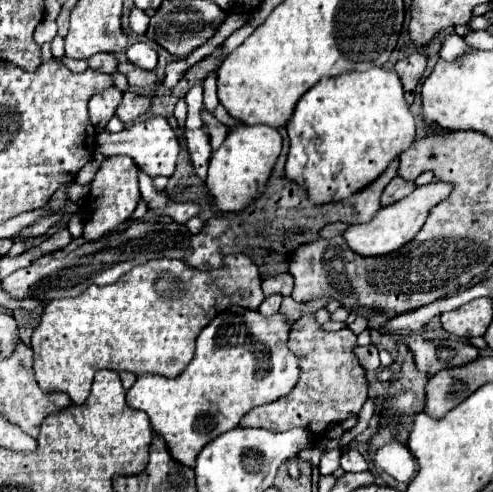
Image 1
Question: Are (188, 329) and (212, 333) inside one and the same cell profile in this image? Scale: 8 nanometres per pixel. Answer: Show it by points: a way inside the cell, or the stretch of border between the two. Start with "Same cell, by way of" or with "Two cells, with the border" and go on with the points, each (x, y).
Two cells, with the border (157, 374), (167, 378), (179, 376), (196, 354), (196, 339), (199, 337), (199, 334), (209, 322), (215, 319), (219, 312), (234, 305), (258, 310)

